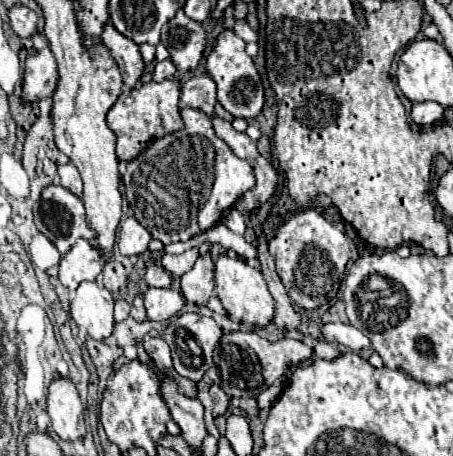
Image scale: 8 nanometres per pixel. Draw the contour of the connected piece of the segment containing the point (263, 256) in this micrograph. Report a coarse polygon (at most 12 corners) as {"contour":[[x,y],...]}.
{"contour":[[261,234],[259,260],[269,292],[275,298],[275,324],[293,330],[301,314],[275,272],[267,240]]}

